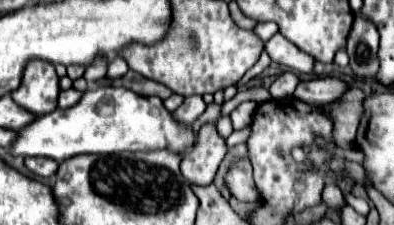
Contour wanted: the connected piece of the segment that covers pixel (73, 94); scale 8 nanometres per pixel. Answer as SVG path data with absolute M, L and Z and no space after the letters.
M67 89L67 91L61 91L59 93L59 107L61 109L69 109L69 107L73 107L73 105L77 105L77 101L83 97L83 93L81 91L77 91L77 89Z

